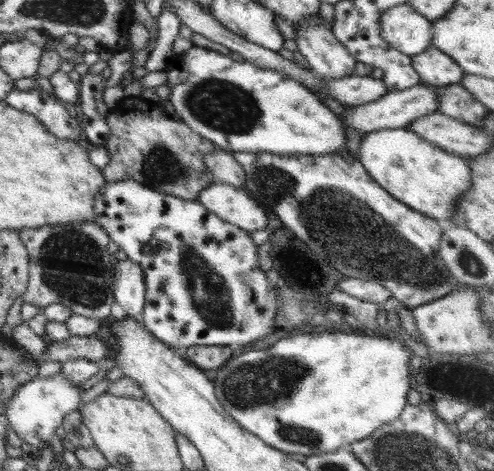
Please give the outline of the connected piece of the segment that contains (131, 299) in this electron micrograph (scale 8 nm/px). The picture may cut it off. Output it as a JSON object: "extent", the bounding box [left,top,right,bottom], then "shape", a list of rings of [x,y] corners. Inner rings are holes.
{"extent":[114,260,145,317],"shape":[[[114,260],[114,296],[129,317],[139,317],[145,306],[143,269],[132,260]]]}

